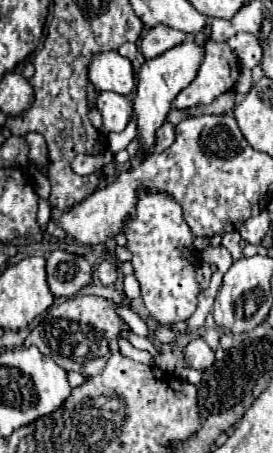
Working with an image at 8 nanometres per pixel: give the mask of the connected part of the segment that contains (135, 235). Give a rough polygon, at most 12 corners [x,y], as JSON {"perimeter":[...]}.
{"perimeter":[[143,192],[125,228],[151,318],[187,320],[201,292],[191,230]]}

